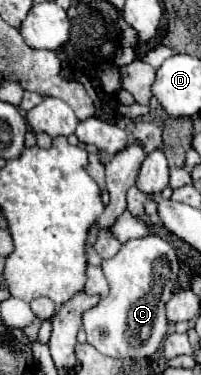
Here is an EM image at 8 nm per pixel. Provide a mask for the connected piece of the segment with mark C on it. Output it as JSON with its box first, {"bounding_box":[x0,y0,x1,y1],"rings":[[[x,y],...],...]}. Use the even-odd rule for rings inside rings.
{"bounding_box":[83,235,179,357],"rings":[[[159,235],[129,239],[117,255],[101,265],[111,291],[93,309],[83,315],[87,343],[109,357],[151,357],[167,335],[165,303],[173,295],[173,285],[179,275],[175,249]]]}

